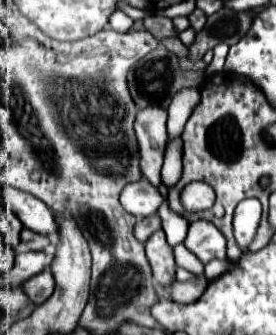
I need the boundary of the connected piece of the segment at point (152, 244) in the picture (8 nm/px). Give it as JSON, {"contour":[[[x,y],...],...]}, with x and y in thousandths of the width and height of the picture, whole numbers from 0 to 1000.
{"contour":[[[572,687],[565,699],[551,699],[529,722],[529,764],[536,782],[551,794],[558,830],[587,848],[609,854],[609,842],[630,836],[630,758],[623,740],[601,722],[601,699],[594,687]]]}

